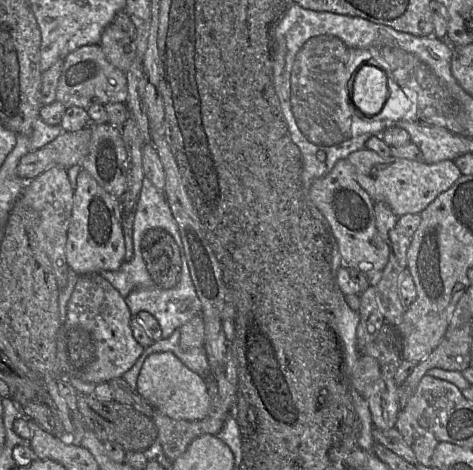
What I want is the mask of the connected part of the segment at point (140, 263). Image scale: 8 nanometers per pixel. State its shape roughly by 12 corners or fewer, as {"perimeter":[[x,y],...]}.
{"perimeter":[[141,248],[116,271],[100,274],[125,298],[154,286]]}

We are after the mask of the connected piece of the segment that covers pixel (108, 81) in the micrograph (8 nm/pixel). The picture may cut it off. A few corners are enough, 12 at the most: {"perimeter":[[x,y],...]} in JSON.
{"perimeter":[[100,44],[64,58],[65,108],[126,103],[124,72]]}

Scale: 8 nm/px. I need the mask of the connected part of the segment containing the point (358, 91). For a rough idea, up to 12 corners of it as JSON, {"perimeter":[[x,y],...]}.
{"perimeter":[[362,66],[351,88],[354,106],[378,114],[388,97],[387,76]]}

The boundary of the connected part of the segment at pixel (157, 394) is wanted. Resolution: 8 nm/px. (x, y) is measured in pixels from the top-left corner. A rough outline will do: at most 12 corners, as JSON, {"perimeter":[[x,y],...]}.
{"perimeter":[[171,352],[150,354],[136,392],[172,419],[208,415],[206,379]]}

